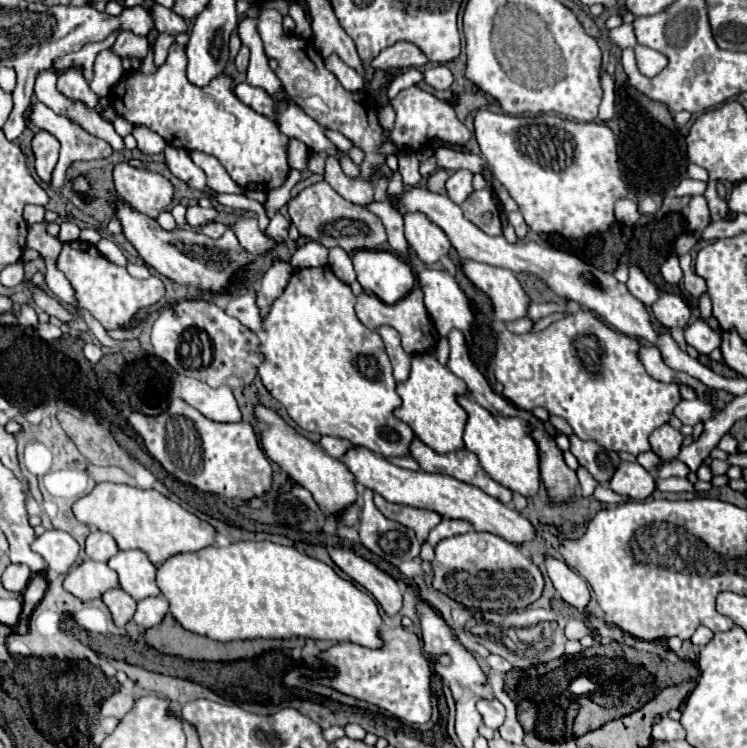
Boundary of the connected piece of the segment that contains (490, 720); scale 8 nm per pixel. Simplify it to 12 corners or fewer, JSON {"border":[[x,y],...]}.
{"border":[[480,700],[478,710],[484,724],[498,730],[506,710],[498,700]]}

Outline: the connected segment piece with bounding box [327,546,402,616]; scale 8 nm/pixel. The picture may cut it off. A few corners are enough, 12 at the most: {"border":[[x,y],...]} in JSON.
{"border":[[328,546],[334,564],[366,588],[388,616],[402,608],[400,586],[354,550]]}

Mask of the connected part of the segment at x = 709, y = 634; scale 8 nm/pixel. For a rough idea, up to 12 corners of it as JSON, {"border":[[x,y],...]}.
{"border":[[700,626],[690,640],[694,646],[706,646],[714,632]]}

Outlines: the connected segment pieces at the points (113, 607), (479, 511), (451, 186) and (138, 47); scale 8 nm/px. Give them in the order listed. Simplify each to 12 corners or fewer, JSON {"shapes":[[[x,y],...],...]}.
{"shapes":[[[122,588],[108,590],[102,600],[116,626],[130,622],[136,604]],[[362,446],[340,460],[390,502],[468,520],[512,544],[534,526],[452,476],[398,468]],[[470,170],[452,172],[446,188],[456,204],[474,190]],[[122,30],[112,48],[120,58],[144,58],[146,36]]]}

